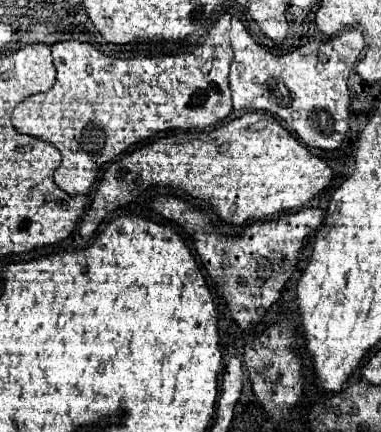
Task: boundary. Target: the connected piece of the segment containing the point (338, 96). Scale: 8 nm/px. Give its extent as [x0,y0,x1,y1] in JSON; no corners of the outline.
[229,16,365,150]

